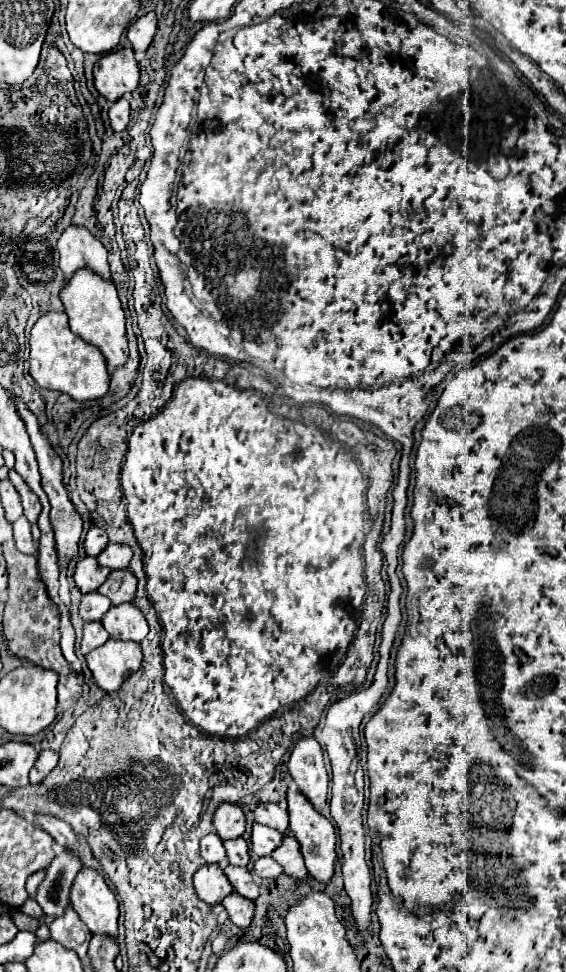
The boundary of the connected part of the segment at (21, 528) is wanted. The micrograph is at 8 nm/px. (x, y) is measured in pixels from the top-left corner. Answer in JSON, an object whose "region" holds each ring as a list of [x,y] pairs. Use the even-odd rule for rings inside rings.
{"region":[[[20,516],[12,526],[14,526],[14,540],[16,540],[16,544],[20,546],[20,550],[22,550],[24,554],[34,554],[34,546],[32,546],[32,552],[30,552],[30,544],[32,544],[30,522],[24,520],[24,516]]]}

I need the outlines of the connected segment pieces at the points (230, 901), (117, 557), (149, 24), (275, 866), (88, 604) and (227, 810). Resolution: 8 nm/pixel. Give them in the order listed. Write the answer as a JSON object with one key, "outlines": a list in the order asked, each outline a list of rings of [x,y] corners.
{"outlines":[[[[232,892],[228,894],[224,900],[222,900],[222,906],[226,908],[230,920],[238,926],[238,928],[246,928],[250,922],[252,922],[252,916],[254,916],[254,902],[240,896],[238,892]]],[[[108,544],[100,554],[98,554],[98,562],[102,566],[108,566],[110,570],[120,570],[120,568],[128,568],[128,562],[132,558],[132,550],[126,544]]],[[[148,12],[146,16],[132,22],[128,28],[128,40],[132,42],[134,52],[144,52],[152,44],[154,34],[156,34],[156,14],[154,12]]],[[[264,856],[264,858],[256,858],[254,860],[254,876],[264,880],[264,878],[276,878],[278,874],[282,874],[282,866],[278,862],[274,862],[272,858]]],[[[90,592],[82,596],[82,604],[80,604],[80,616],[84,620],[100,620],[108,610],[110,610],[112,602],[98,594],[98,592]]],[[[220,804],[214,812],[214,830],[222,840],[228,838],[238,838],[244,834],[246,830],[246,822],[244,822],[244,812],[240,808],[240,804]]]]}

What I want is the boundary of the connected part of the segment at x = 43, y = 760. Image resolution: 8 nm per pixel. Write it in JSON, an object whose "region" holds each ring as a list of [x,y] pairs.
{"region":[[[42,750],[42,752],[38,754],[36,764],[32,766],[30,782],[32,782],[32,784],[38,784],[38,782],[56,766],[56,762],[58,762],[58,754],[56,754],[56,752],[52,752],[52,750]]]}

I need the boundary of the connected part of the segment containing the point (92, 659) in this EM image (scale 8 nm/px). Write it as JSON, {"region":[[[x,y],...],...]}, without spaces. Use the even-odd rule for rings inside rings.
{"region":[[[108,640],[104,646],[86,654],[94,682],[104,692],[116,692],[122,682],[142,664],[142,650],[136,642]]]}

